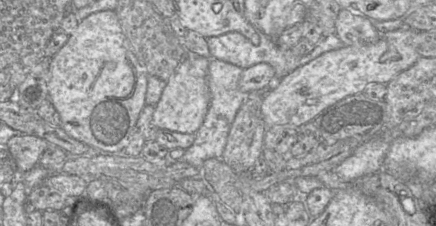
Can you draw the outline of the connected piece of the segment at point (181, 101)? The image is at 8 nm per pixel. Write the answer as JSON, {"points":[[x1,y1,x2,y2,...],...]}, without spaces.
{"points":[[189,53,166,82,153,113,152,123,158,129,195,134,201,127,211,100,208,85,209,62,209,58]]}

